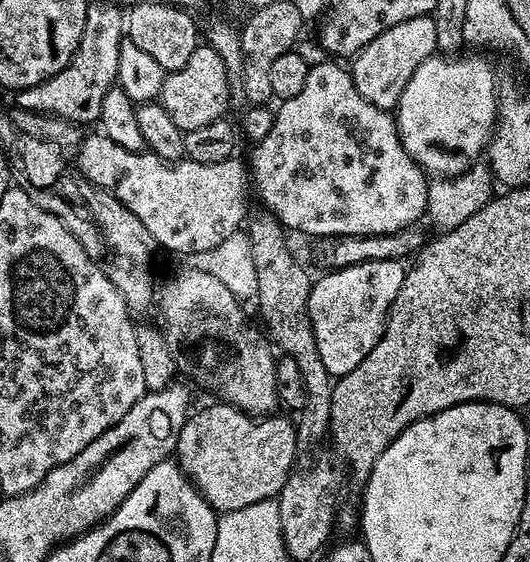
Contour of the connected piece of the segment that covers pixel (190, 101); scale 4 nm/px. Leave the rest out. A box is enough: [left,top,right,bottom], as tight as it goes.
[158,46,233,133]

